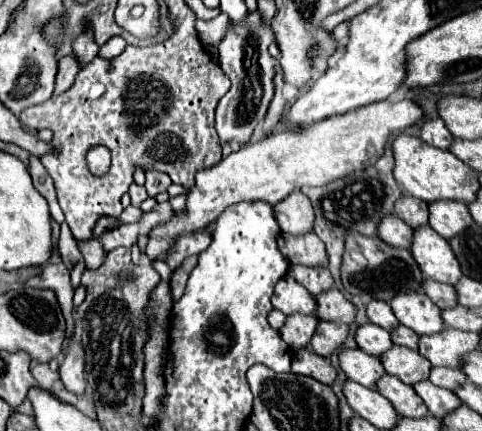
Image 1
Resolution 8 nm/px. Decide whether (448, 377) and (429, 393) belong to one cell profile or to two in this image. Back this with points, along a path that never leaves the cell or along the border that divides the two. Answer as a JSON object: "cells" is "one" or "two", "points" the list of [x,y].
{"cells":"two","points":[[429,379],[433,384],[435,384],[435,386],[454,391]]}

